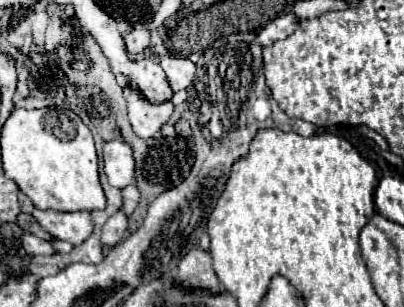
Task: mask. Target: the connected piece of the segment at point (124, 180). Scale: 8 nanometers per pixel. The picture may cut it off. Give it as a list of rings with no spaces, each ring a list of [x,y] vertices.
[[[110,140],[102,148],[104,174],[114,188],[126,188],[134,182],[134,158],[124,140]]]

